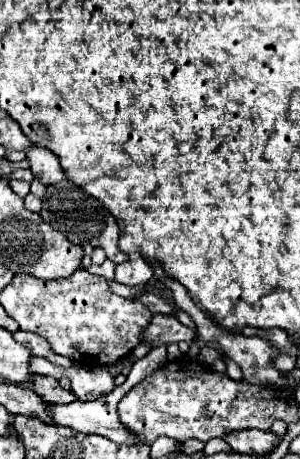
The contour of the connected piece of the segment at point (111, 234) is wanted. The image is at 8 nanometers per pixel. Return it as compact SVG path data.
M64 179L62 183L46 189L46 197L44 197L44 205L42 205L40 215L46 223L54 225L56 231L62 231L72 243L76 243L76 245L90 243L92 247L102 247L106 251L108 259L114 263L128 261L128 255L118 249L120 229L118 229L116 219L110 215L110 211L100 201L96 201L92 195L82 191L70 179Z

